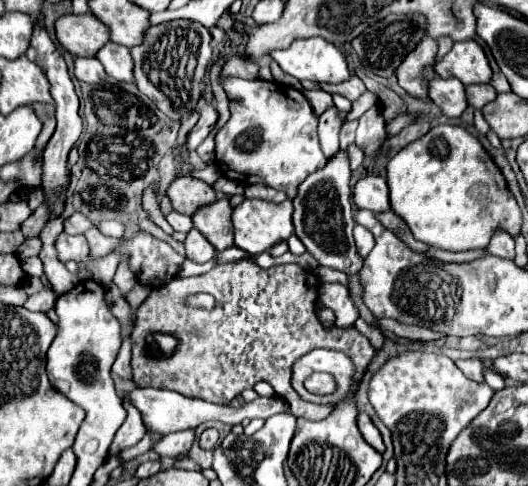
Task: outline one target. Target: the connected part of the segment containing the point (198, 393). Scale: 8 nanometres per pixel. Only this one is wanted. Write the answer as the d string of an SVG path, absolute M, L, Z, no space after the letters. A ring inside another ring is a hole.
M245 257L233 263L223 263L213 267L205 275L197 277L181 277L173 279L169 287L161 287L161 291L151 291L147 299L137 307L135 311L135 325L131 333L133 341L133 381L137 387L159 387L159 389L173 389L185 397L195 397L203 401L211 401L217 405L227 405L231 399L239 397L241 391L251 389L259 381L267 381L273 385L275 393L285 399L291 407L291 413L295 417L305 417L311 421L325 419L331 415L333 405L317 405L303 401L297 391L293 391L291 385L291 365L311 349L325 347L325 349L337 349L349 355L357 367L355 383L359 385L369 361L375 355L375 349L369 347L369 339L361 335L355 325L351 327L325 327L315 311L317 303L317 277L311 273L307 275L305 269L299 265L275 265L269 269L263 269L255 263L255 257ZM189 293L211 293L215 297L215 307L211 311L203 309L189 309L183 305L183 297Z

